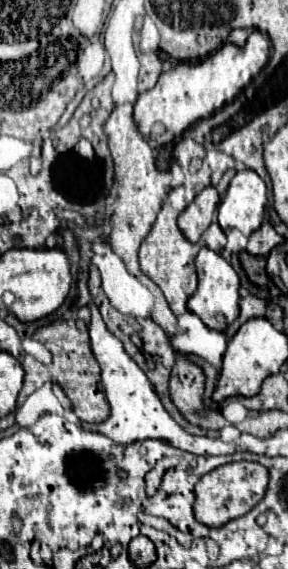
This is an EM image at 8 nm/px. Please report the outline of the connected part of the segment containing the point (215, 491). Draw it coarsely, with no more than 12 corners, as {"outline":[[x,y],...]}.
{"outline":[[261,463],[209,471],[195,485],[195,519],[207,527],[251,511],[267,489]]}

